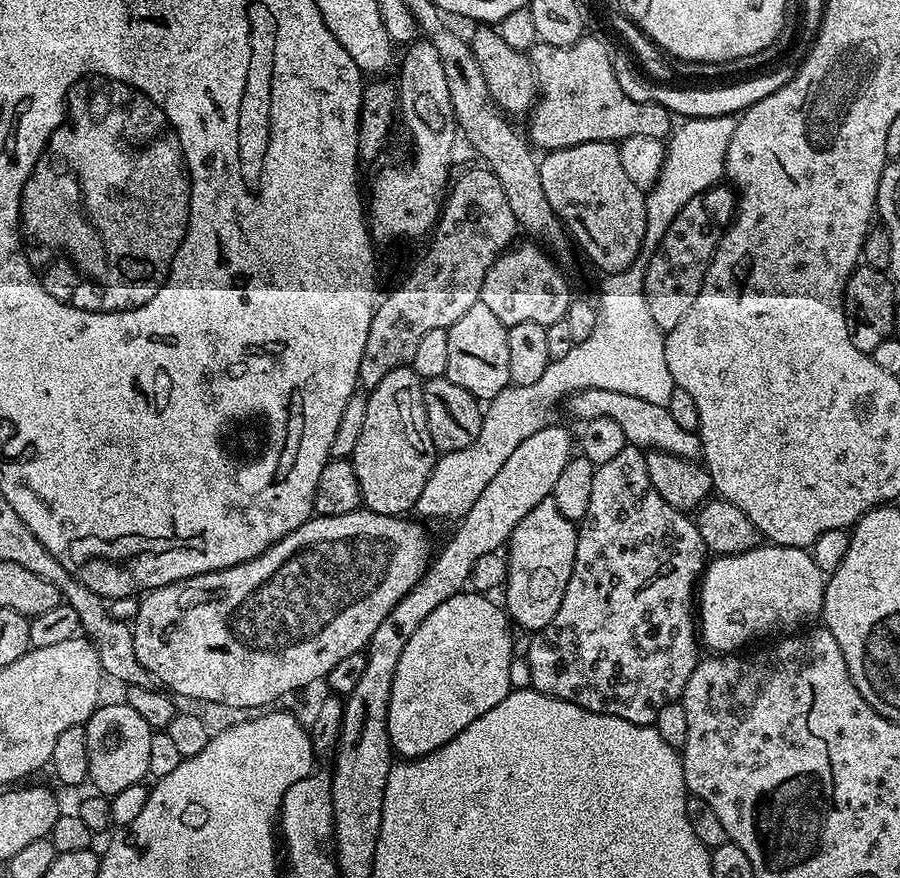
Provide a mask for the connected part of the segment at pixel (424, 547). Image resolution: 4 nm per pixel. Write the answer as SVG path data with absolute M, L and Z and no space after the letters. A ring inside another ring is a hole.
M357 510L350 514L338 514L337 516L313 515L311 520L298 526L298 530L286 534L286 538L274 542L274 546L258 554L258 558L250 558L250 562L242 562L238 566L191 576L149 591L140 600L140 609L132 624L134 650L138 662L146 666L153 681L160 683L161 680L165 684L161 685L169 693L177 697L185 696L188 700L205 700L208 704L221 704L224 708L264 710L267 709L264 708L267 704L272 704L275 700L290 695L291 692L291 696L299 693L300 689L309 685L314 679L327 678L330 670L334 670L334 666L338 666L342 658L347 658L349 654L355 652L364 652L374 630L378 630L378 626L382 623L382 618L386 618L386 614L390 614L390 610L398 606L400 599L420 581L422 574L428 569L434 548L428 545L428 536L424 533L425 525L415 519L412 519L413 521L408 519L412 518L387 516L367 510Z

